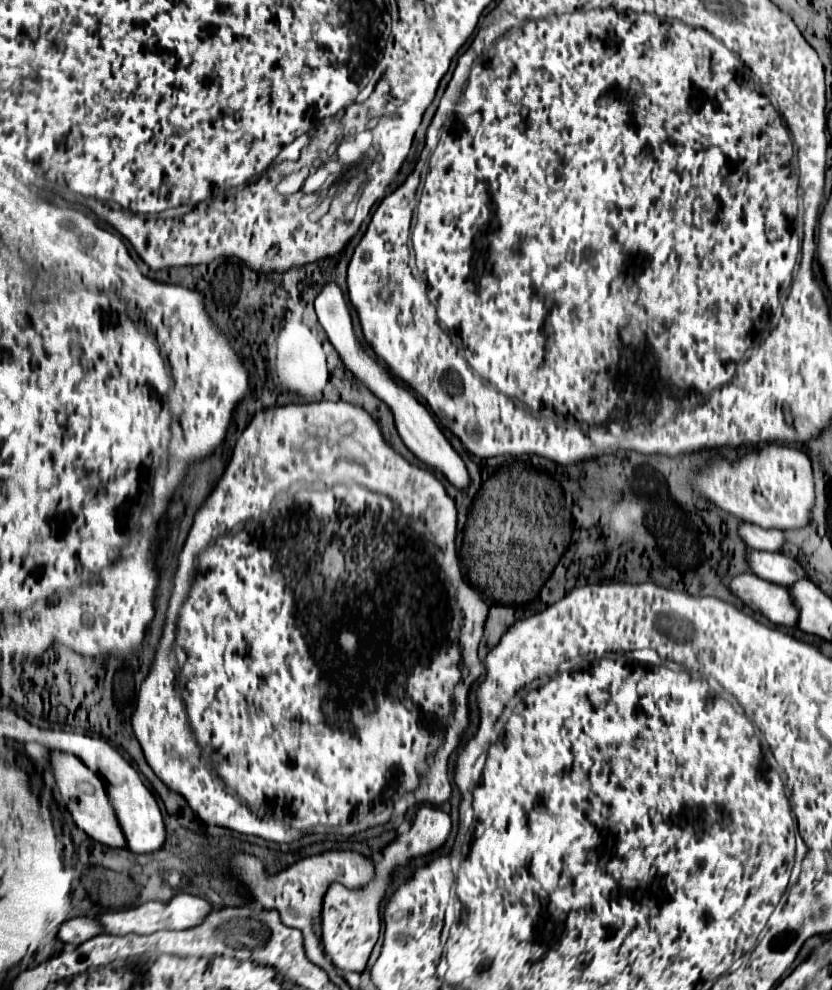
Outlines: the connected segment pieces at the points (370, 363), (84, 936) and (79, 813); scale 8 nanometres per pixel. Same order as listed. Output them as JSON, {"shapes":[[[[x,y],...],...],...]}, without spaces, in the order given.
{"shapes":[[[[327,284],[321,294],[315,298],[315,312],[317,312],[317,318],[321,322],[321,326],[325,328],[331,344],[335,346],[335,350],[339,352],[339,356],[343,358],[345,366],[377,396],[381,398],[391,410],[393,410],[393,416],[395,416],[395,424],[397,424],[397,430],[399,430],[399,436],[401,440],[405,442],[405,446],[421,460],[425,462],[429,468],[441,472],[457,490],[465,492],[469,488],[469,472],[465,468],[465,462],[461,460],[461,456],[453,450],[453,446],[447,442],[447,438],[443,436],[443,432],[439,430],[439,426],[435,424],[435,420],[431,418],[431,414],[427,412],[425,406],[421,406],[413,394],[407,390],[407,388],[401,388],[395,384],[395,380],[389,376],[389,372],[385,368],[381,368],[371,356],[365,354],[365,350],[361,348],[355,332],[353,332],[353,322],[351,322],[351,310],[349,310],[349,304],[347,300],[343,298],[341,290],[337,284]]],[[[71,918],[67,922],[61,924],[57,936],[65,942],[65,944],[73,944],[79,946],[83,942],[87,942],[89,938],[101,934],[103,928],[99,928],[99,924],[95,924],[95,918]]],[[[51,752],[47,756],[51,762],[51,772],[55,776],[57,788],[67,802],[67,810],[71,812],[75,824],[85,830],[93,840],[111,846],[111,848],[127,848],[127,840],[123,840],[123,830],[119,828],[119,822],[115,820],[115,810],[111,808],[111,802],[107,800],[107,790],[103,790],[103,780],[95,776],[79,758],[65,752]]]]}

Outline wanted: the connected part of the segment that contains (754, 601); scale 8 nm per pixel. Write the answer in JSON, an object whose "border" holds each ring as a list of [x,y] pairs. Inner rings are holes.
{"border":[[[753,572],[735,576],[729,582],[729,590],[741,598],[751,610],[761,612],[775,626],[797,626],[795,624],[795,604],[791,604],[791,594],[787,588],[767,582]]]}

